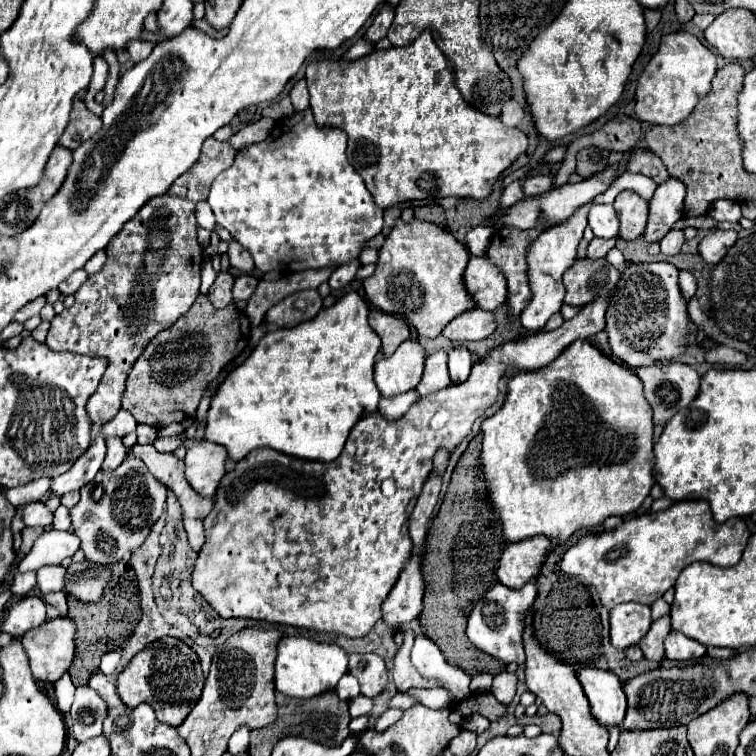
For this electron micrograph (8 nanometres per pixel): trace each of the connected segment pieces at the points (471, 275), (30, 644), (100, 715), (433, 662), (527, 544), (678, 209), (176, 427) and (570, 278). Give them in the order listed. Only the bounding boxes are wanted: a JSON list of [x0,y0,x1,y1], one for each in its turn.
[[463,257,507,311],[21,619,75,683],[69,685,107,741],[411,635,471,701],[499,535,551,589],[645,177,687,241],[159,423,227,497],[563,259,621,307]]

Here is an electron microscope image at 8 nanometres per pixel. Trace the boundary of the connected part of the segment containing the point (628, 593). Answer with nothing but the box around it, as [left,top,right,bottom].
[561,499,751,609]

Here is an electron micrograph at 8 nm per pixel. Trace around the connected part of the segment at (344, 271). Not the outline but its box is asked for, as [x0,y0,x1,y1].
[329,259,361,289]

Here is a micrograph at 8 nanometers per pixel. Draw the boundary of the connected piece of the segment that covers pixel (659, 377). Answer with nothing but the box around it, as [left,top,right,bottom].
[635,359,699,423]

